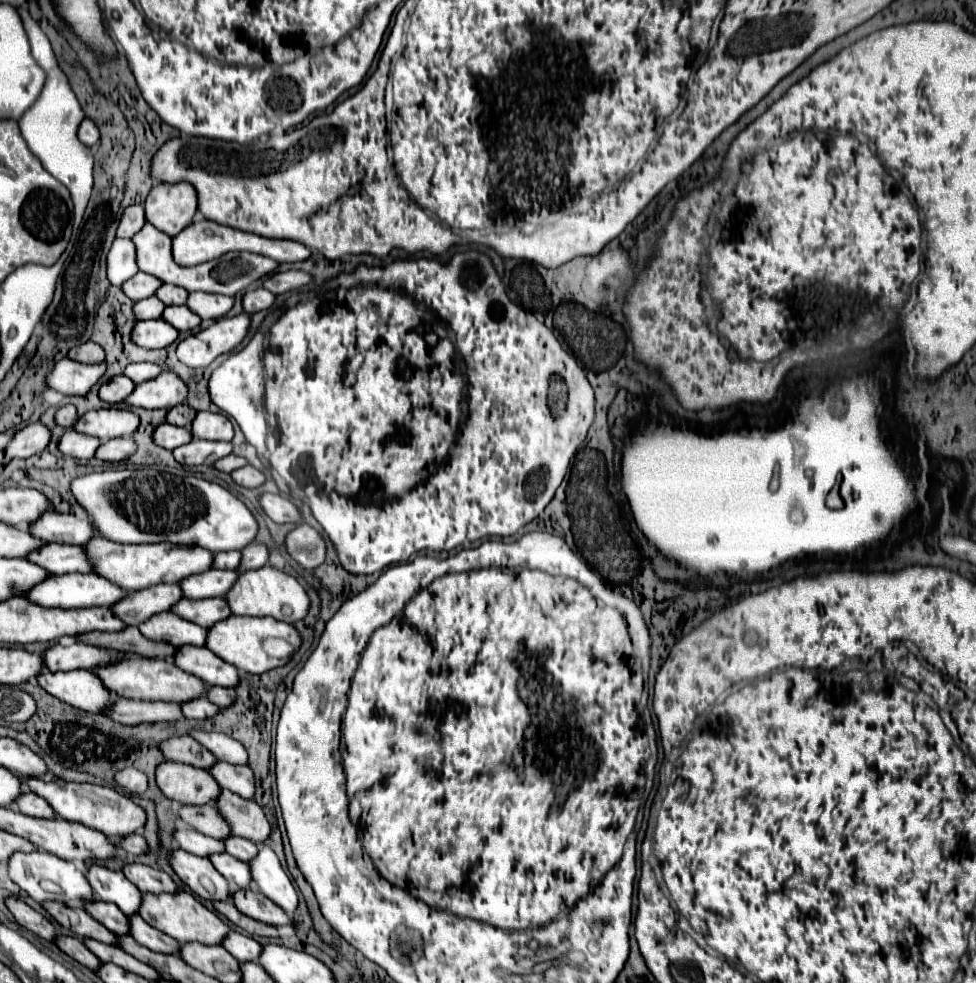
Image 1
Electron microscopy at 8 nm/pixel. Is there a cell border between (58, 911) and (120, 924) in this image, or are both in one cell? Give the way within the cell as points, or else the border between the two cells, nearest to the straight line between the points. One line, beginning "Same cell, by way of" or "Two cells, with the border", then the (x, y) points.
Two cells, with the border (84, 908), (96, 921), (99, 921), (104, 927), (107, 927), (119, 937)

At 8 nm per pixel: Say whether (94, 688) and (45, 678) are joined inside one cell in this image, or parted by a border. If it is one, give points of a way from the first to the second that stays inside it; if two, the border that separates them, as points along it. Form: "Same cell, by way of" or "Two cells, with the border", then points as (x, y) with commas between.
Same cell, by way of (69, 681)

